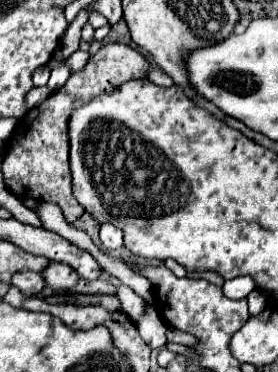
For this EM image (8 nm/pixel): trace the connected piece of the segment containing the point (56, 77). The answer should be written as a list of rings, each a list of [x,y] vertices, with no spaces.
[[[54,69],[52,73],[50,73],[50,79],[48,79],[48,89],[50,89],[50,93],[52,91],[58,91],[60,87],[64,87],[64,83],[66,83],[66,79],[70,77],[70,71],[68,69]]]

